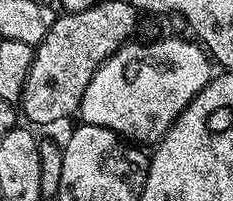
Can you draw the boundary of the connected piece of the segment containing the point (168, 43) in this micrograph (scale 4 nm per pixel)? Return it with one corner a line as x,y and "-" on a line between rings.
162,37
151,45
127,43
103,61
84,91
80,117
85,124
104,127
130,143
157,143
186,105
210,82
211,58
197,40

